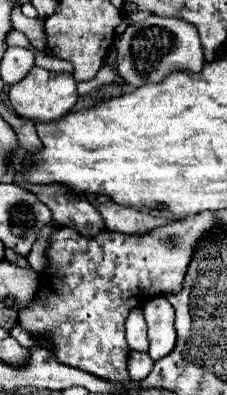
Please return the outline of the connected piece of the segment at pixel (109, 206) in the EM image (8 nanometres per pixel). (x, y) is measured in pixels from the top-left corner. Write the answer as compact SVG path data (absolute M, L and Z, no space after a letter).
M103 194L93 198L93 206L99 210L109 230L123 232L123 234L137 234L137 232L141 234L165 224L165 220L153 212L115 204L109 196L103 196Z

